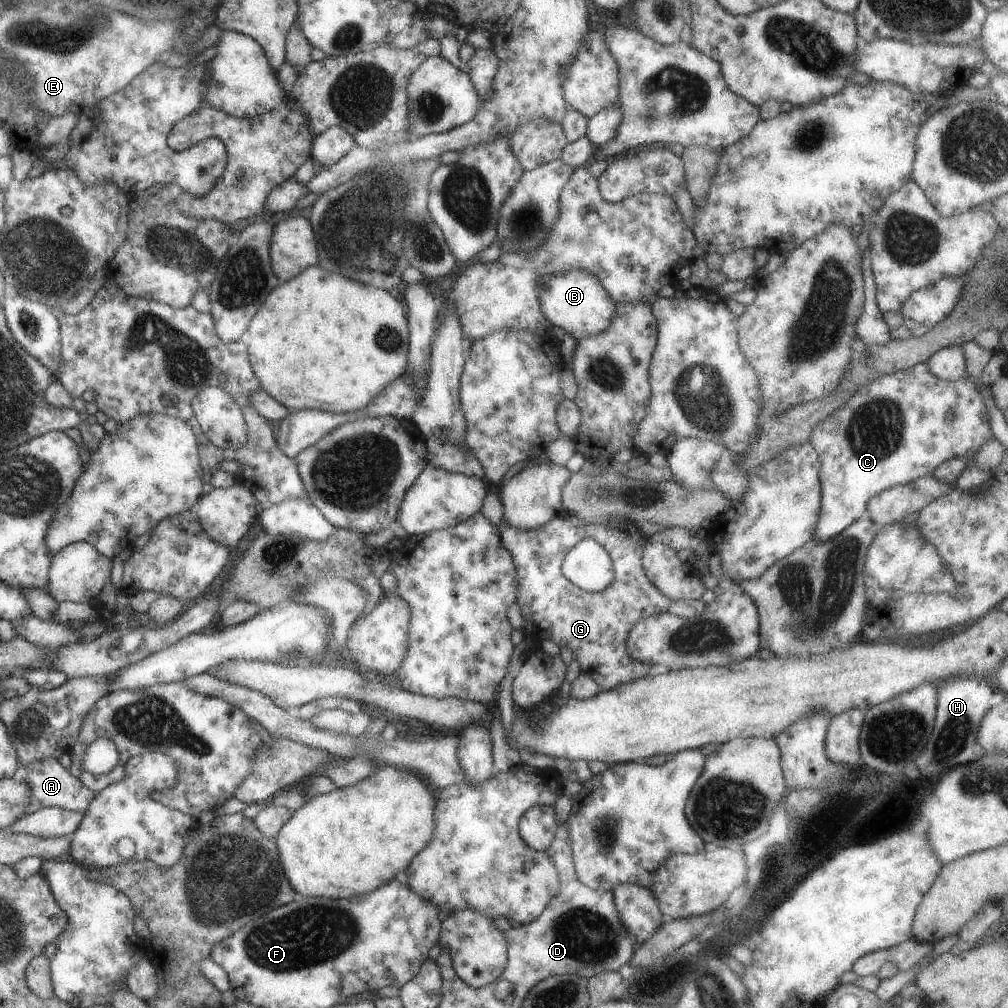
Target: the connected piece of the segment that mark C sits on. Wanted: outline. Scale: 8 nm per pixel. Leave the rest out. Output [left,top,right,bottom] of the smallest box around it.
[807,362,992,545]

